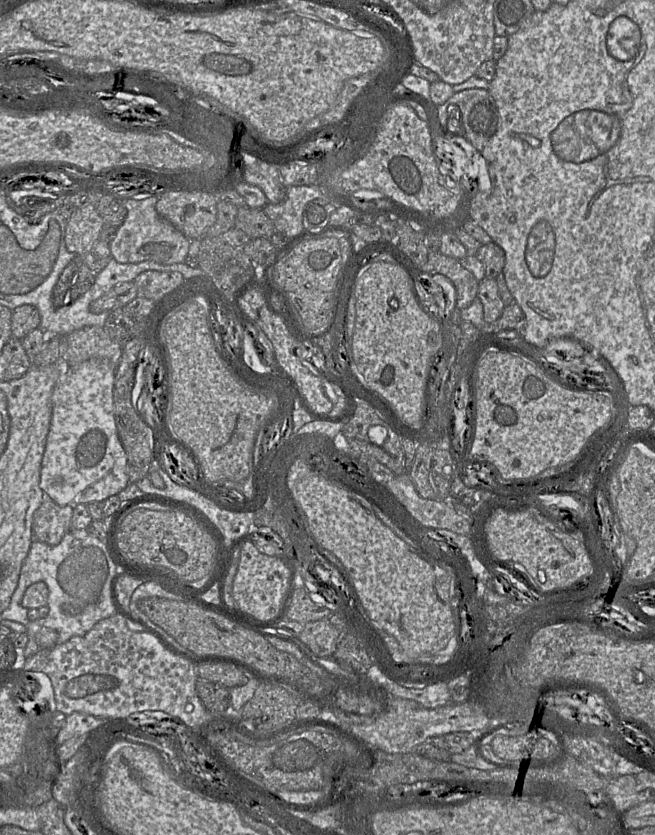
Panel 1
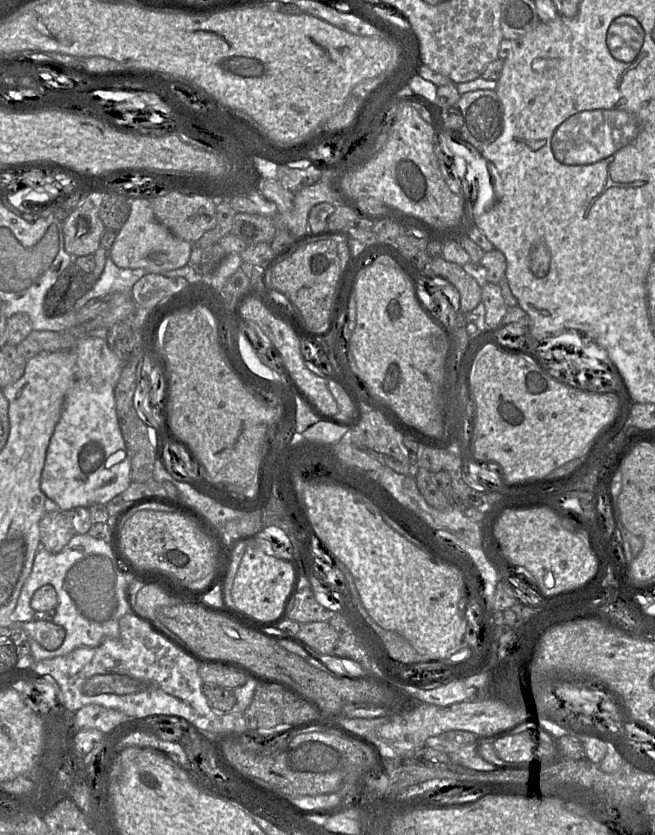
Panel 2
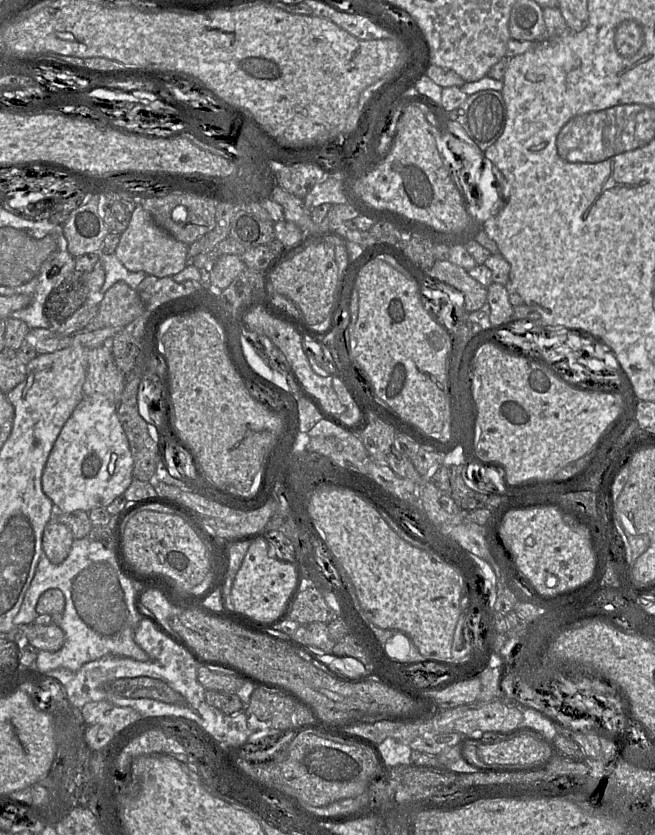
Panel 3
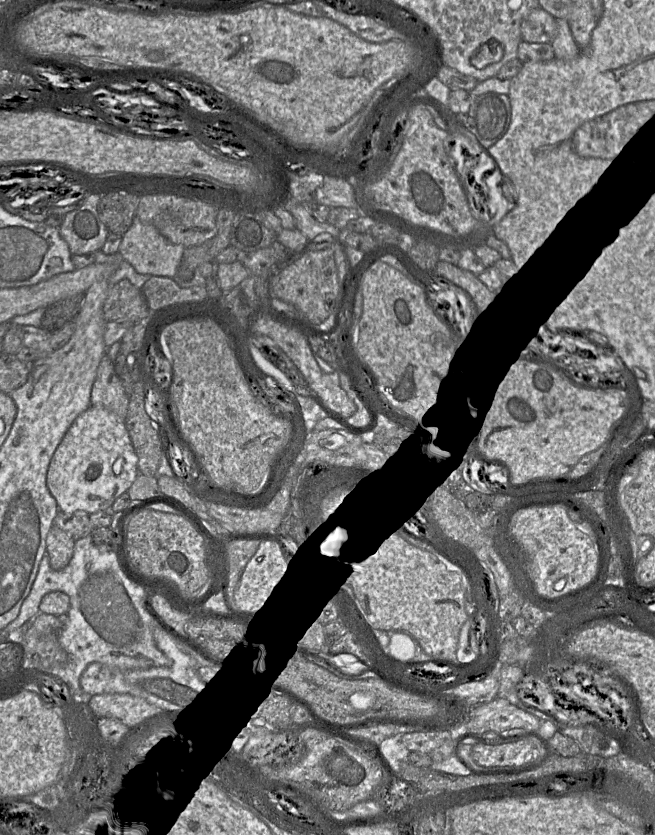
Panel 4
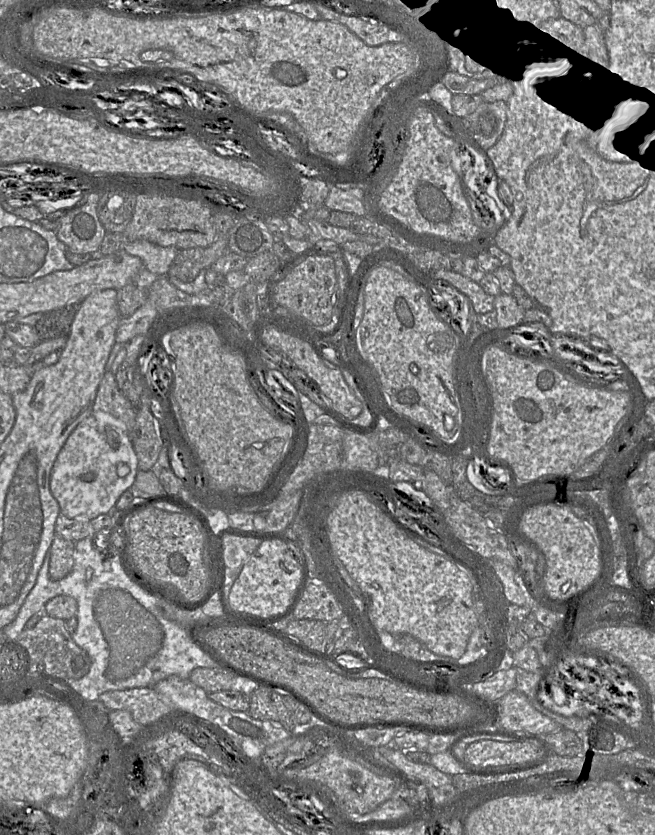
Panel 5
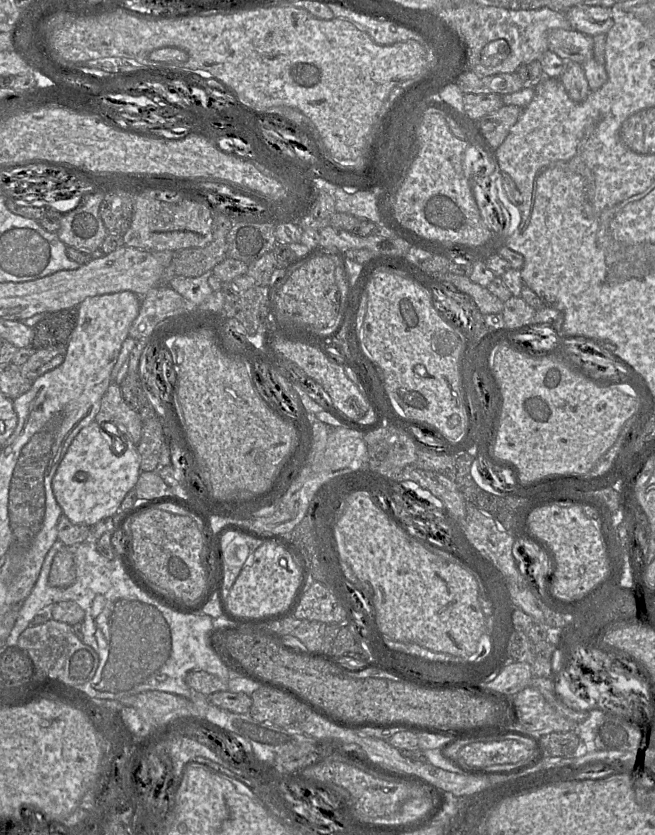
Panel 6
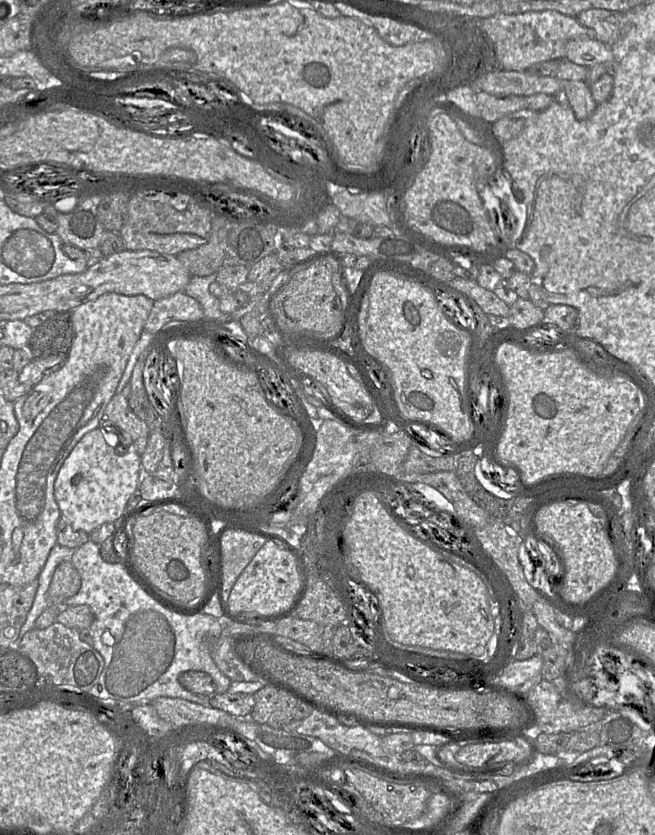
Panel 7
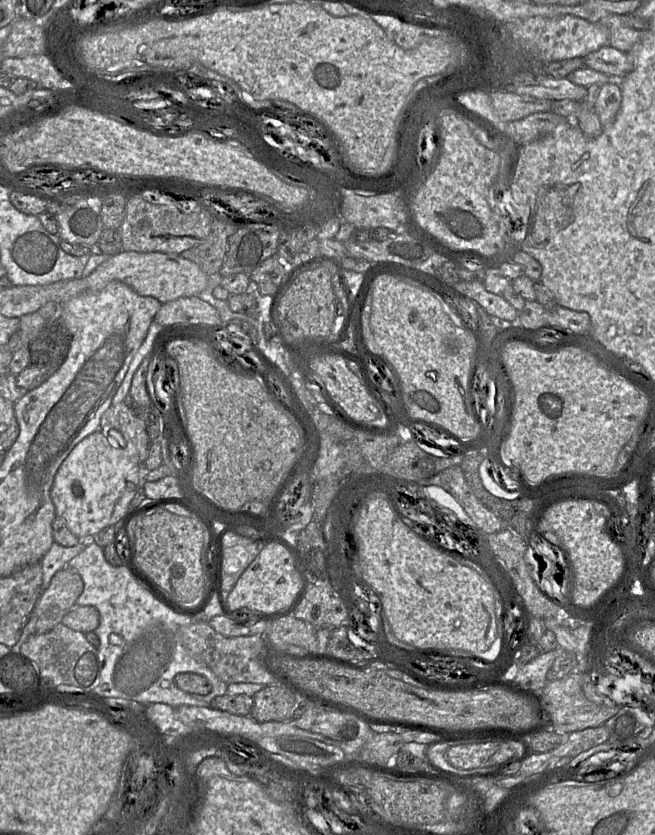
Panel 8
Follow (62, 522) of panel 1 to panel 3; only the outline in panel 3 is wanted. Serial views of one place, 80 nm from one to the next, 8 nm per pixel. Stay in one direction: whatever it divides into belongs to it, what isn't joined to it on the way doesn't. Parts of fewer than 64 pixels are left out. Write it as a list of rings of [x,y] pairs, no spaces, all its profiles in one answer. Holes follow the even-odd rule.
[[[53,516],[43,530],[42,550],[52,563],[60,564],[67,558],[73,541],[70,528]]]

